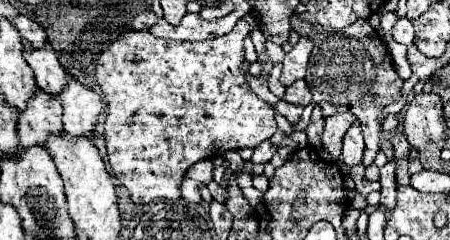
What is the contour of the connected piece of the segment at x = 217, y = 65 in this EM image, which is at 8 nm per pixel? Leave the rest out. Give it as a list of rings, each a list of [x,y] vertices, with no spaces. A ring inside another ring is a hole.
[[[242,18],[228,34],[202,42],[178,42],[154,38],[148,30],[128,30],[120,34],[100,56],[94,78],[104,96],[104,142],[114,176],[130,192],[136,204],[154,200],[178,200],[186,170],[204,158],[220,156],[226,150],[256,148],[276,132],[274,110],[260,100],[246,84],[240,70],[244,62],[242,40],[250,34],[250,24]]]

